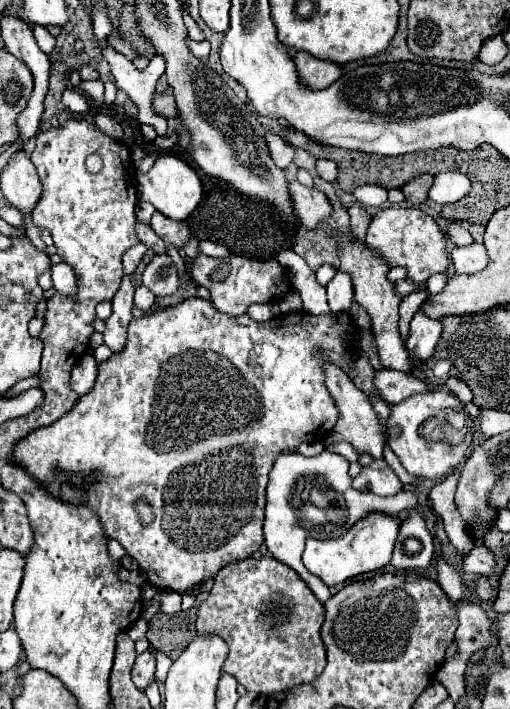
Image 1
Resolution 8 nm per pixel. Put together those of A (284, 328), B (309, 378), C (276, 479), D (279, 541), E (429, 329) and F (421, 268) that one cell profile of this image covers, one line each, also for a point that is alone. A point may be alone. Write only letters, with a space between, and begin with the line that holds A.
A B
C D
E
F

